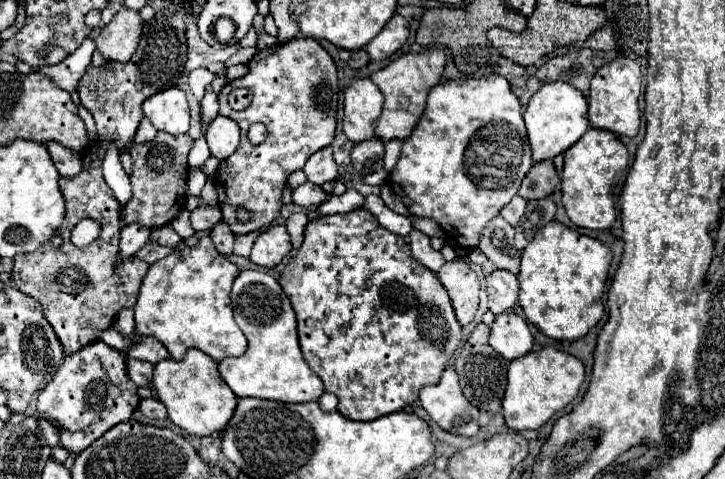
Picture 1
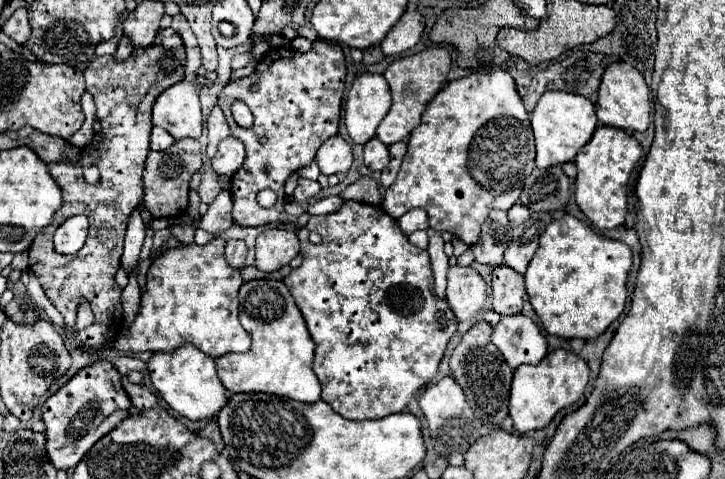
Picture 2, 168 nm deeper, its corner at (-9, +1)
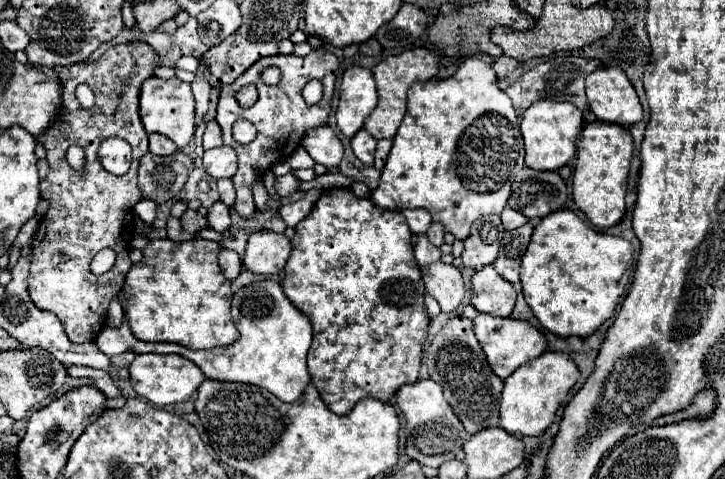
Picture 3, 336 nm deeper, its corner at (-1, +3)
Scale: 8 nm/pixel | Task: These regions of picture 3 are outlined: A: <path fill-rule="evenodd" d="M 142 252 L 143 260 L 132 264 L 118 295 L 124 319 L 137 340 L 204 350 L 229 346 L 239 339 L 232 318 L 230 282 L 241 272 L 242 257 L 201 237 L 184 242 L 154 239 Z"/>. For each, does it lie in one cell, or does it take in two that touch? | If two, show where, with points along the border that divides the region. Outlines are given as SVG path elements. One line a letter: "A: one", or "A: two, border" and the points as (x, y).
A: two, border (222, 247), (219, 251), (217, 262), (223, 276), (229, 282)

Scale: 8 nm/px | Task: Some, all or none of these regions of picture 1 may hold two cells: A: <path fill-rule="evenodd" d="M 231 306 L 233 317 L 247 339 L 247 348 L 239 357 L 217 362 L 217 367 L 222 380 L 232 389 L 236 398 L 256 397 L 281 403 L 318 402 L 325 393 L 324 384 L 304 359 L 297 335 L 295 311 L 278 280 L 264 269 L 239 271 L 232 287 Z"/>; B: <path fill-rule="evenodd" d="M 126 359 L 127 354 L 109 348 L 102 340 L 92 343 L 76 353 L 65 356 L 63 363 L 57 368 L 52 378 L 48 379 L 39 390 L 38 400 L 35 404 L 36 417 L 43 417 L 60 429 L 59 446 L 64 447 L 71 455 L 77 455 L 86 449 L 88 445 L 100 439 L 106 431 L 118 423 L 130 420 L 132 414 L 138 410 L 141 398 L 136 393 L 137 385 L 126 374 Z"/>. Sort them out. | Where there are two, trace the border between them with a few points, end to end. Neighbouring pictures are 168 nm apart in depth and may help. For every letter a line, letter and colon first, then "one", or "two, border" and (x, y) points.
A: one
B: one

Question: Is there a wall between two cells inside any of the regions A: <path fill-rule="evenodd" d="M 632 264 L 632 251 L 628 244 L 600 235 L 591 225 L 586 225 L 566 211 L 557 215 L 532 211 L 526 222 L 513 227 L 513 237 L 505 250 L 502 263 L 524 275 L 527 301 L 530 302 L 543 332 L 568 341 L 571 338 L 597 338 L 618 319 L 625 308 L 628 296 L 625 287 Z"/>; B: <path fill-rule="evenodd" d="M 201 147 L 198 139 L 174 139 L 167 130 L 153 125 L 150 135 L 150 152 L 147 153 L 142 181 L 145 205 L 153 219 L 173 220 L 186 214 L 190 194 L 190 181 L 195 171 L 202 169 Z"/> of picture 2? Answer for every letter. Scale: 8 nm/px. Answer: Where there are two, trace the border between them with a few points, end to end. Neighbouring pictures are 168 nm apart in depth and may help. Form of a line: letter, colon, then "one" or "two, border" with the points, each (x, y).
A: two, border (556, 215), (540, 234), (536, 249), (528, 261), (524, 275)
B: two, border (174, 139), (165, 149), (150, 150)

